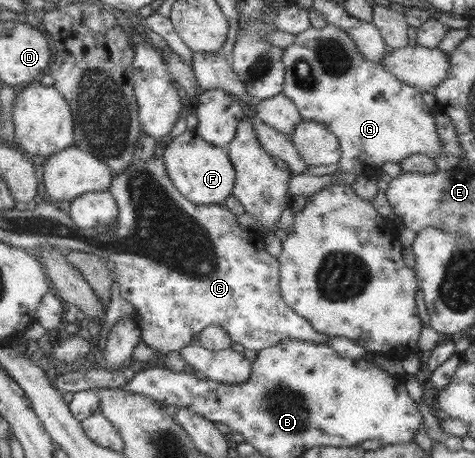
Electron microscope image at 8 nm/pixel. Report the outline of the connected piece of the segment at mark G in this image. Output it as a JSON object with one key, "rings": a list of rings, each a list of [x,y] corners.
{"rings":[[[332,23],[320,29],[310,27],[296,34],[296,41],[282,50],[282,62],[286,68],[283,94],[296,104],[304,120],[324,124],[338,138],[341,149],[339,166],[343,171],[378,178],[384,173],[384,163],[400,163],[402,159],[416,153],[432,159],[438,155],[446,157],[442,148],[444,143],[436,130],[436,112],[422,100],[423,93],[394,77],[380,63],[367,60],[346,31]]]}

